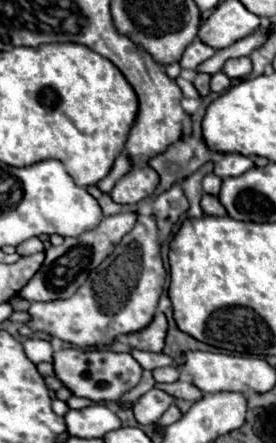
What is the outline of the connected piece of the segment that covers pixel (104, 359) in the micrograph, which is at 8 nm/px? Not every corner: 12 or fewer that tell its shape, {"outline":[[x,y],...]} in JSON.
{"outline":[[67,348],[57,378],[75,396],[117,402],[143,368],[131,354]]}

